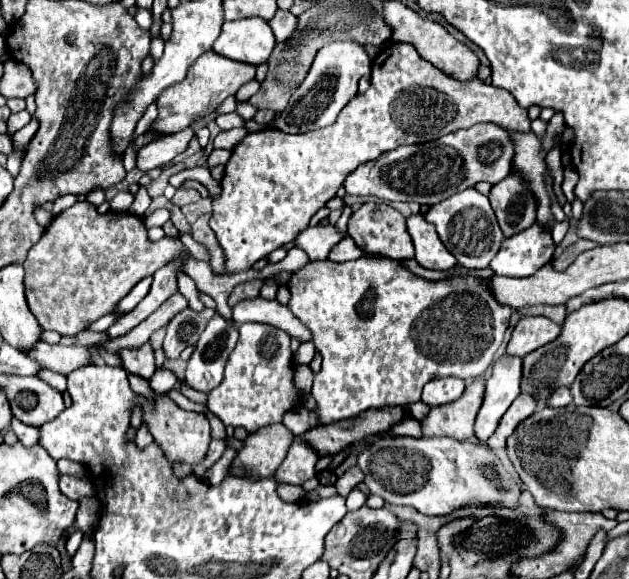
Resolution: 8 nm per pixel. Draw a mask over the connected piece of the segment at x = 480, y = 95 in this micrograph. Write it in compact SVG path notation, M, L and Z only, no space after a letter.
M391 43L383 47L373 59L371 87L363 95L355 95L343 107L331 127L299 135L289 135L279 129L263 129L249 133L233 149L233 155L225 165L225 177L221 181L223 193L219 199L213 199L213 217L209 221L209 227L215 231L217 241L225 253L225 271L241 273L245 269L251 269L253 263L265 259L271 251L293 241L303 229L309 227L311 217L337 195L345 177L361 163L377 159L381 153L391 151L399 145L435 141L441 135L453 133L457 129L467 129L483 121L493 121L513 133L531 131L527 109L519 107L509 91L487 85L477 77L469 81L457 81L451 75L435 69L435 65L431 65L415 51L415 47L411 47L411 43Z

